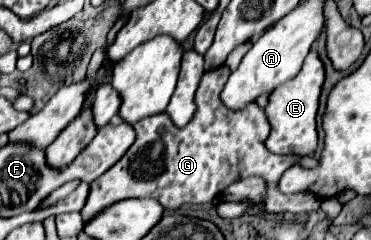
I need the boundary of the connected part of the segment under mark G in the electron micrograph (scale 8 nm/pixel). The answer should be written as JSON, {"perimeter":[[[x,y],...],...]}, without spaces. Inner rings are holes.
{"perimeter":[[[222,64],[214,72],[206,72],[202,76],[200,88],[196,92],[196,106],[198,108],[196,108],[196,114],[186,128],[174,128],[166,114],[148,116],[148,118],[142,118],[134,124],[136,140],[128,148],[126,156],[122,156],[122,160],[118,160],[118,164],[114,164],[114,168],[110,168],[110,172],[104,172],[98,180],[94,180],[94,184],[90,184],[86,204],[80,210],[84,224],[88,224],[92,218],[96,218],[108,206],[112,206],[120,200],[126,200],[126,198],[154,198],[168,210],[178,210],[182,204],[206,204],[206,202],[212,202],[222,192],[222,188],[226,188],[234,180],[246,178],[246,176],[262,176],[266,180],[270,192],[268,192],[264,208],[268,212],[274,212],[274,214],[284,214],[284,212],[308,214],[308,212],[314,212],[320,208],[320,200],[316,196],[306,194],[306,192],[294,194],[294,196],[282,196],[282,192],[278,192],[278,180],[280,180],[282,172],[286,168],[290,168],[298,160],[298,156],[278,156],[278,154],[272,154],[266,150],[264,142],[266,142],[266,136],[270,132],[270,124],[266,120],[264,110],[256,102],[250,102],[242,110],[230,110],[222,104],[220,92],[222,92],[228,76],[230,76],[230,68],[226,64]]]}

